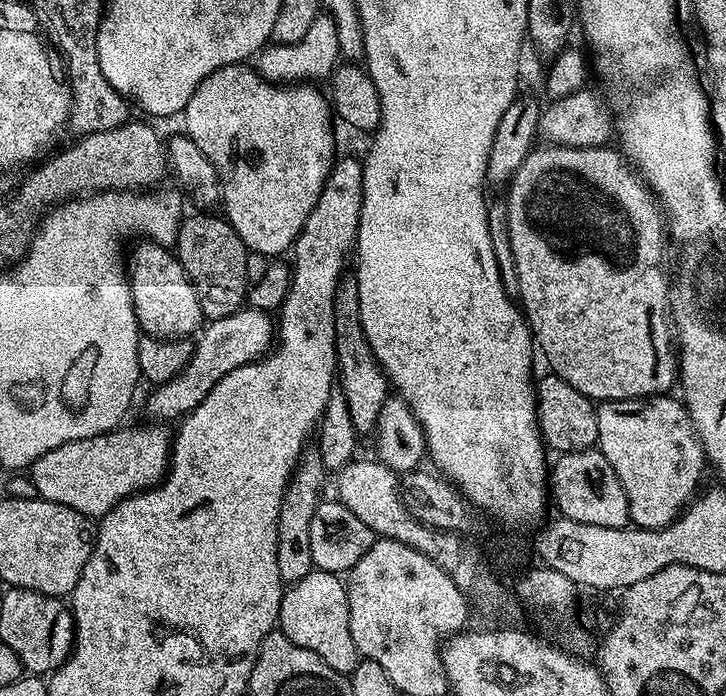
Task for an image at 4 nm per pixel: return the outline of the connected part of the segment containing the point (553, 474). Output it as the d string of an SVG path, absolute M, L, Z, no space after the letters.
M599 450L587 452L566 452L555 457L550 468L550 496L561 517L574 522L586 522L590 526L614 526L627 528L628 499L618 474L606 462Z

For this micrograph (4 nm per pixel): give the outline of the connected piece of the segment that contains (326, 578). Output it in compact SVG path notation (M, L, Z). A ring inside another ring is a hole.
M314 570L310 574L306 574L306 578L287 585L280 597L278 628L279 631L286 634L286 638L290 638L290 642L294 642L306 650L314 650L314 654L318 654L318 658L322 658L322 662L326 662L326 666L345 674L350 674L356 669L358 653L354 646L354 638L350 638L348 590L345 581L337 573Z

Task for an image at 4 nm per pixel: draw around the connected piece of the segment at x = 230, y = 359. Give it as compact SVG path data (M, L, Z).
M248 306L228 317L208 320L199 329L192 345L192 357L186 362L177 376L165 384L157 384L148 396L148 412L153 421L179 421L181 417L193 410L214 390L214 386L230 370L238 366L252 364L268 355L274 344L274 320L267 312Z

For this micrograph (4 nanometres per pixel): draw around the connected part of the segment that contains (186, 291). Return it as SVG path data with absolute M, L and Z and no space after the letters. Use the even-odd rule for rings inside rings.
M151 242L137 244L140 245L133 250L132 257L127 257L126 271L141 333L159 340L189 339L202 324L195 286L188 280L177 257L165 245Z

